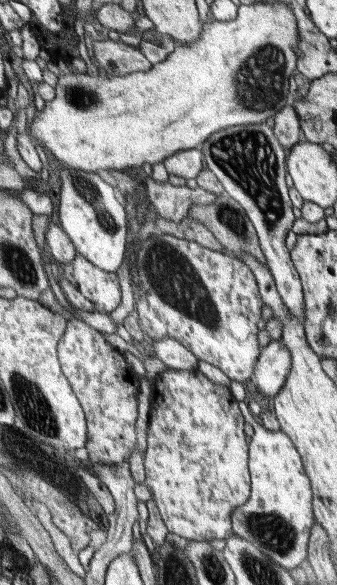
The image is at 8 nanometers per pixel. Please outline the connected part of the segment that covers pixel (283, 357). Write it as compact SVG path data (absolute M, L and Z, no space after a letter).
M269 341L257 358L251 378L257 392L272 398L282 388L290 365L290 351L280 341Z

